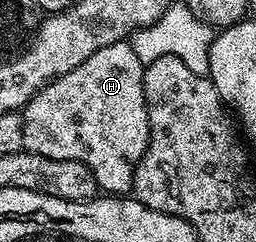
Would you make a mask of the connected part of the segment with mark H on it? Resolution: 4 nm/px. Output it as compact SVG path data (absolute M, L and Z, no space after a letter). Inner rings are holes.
M120 40L103 50L95 50L87 62L75 66L62 76L56 76L26 102L21 112L23 149L31 154L43 154L52 160L74 160L88 166L95 174L98 189L105 194L125 194L133 187L133 172L149 145L149 104L143 90L146 65L139 62L132 43Z

